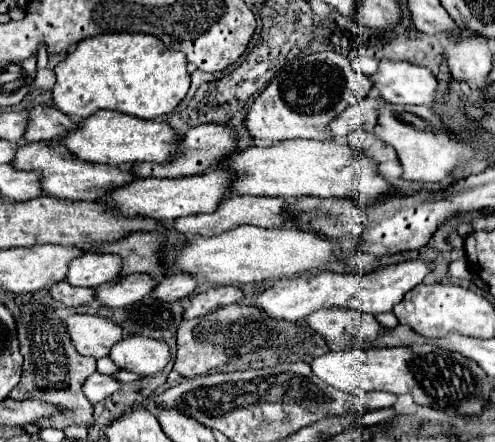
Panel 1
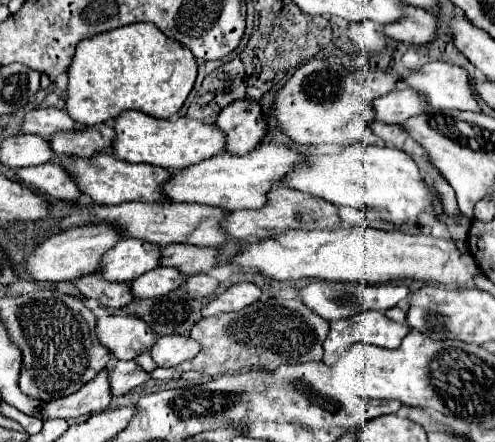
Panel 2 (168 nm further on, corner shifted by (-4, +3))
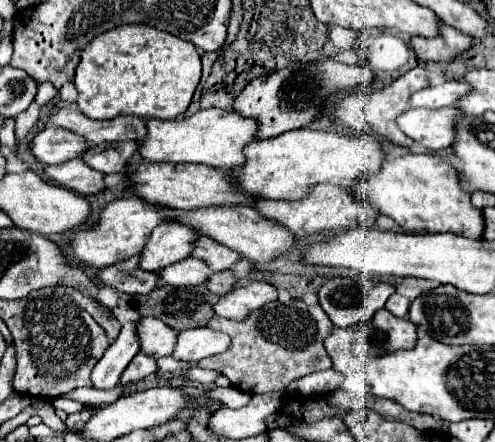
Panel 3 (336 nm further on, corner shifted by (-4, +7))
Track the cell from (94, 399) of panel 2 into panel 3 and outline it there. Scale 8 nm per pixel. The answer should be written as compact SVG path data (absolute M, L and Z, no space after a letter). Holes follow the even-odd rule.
M138 323L122 325L120 335L108 347L104 357L100 359L100 363L92 371L94 387L110 389L110 387L114 387L120 381L122 371L128 367L128 363L140 351L140 339L136 337L136 325Z

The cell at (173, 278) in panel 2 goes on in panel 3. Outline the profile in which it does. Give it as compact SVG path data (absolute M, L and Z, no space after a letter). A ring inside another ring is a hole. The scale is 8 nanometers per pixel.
M188 257L184 261L178 261L174 265L168 265L166 269L158 271L160 279L166 285L174 285L174 287L188 287L188 285L202 285L208 281L208 277L212 275L212 271L208 269L208 265L200 259Z

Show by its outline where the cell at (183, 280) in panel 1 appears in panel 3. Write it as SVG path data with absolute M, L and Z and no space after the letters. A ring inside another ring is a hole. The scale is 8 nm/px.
M230 269L228 271L218 271L208 279L208 291L216 293L216 295L224 295L234 287L234 283L236 283L234 271L230 271Z

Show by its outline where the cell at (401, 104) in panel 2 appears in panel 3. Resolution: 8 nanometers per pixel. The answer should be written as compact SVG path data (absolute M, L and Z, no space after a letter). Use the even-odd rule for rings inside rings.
M446 81L436 87L426 87L410 97L410 107L438 109L446 105L456 105L464 93L470 93L470 85L464 81Z

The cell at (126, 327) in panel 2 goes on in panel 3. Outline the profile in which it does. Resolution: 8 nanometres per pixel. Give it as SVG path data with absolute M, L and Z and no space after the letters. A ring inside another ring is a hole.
M142 317L138 321L138 337L140 337L142 351L158 359L158 357L172 355L172 351L176 347L178 331L160 323L160 319Z

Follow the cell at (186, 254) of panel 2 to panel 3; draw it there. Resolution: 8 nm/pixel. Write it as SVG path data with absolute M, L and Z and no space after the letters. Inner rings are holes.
M200 237L196 241L196 247L192 251L192 257L198 257L202 261L208 263L208 267L216 273L216 271L222 271L222 269L230 269L236 261L242 259L240 253L220 245L216 239L212 237Z

